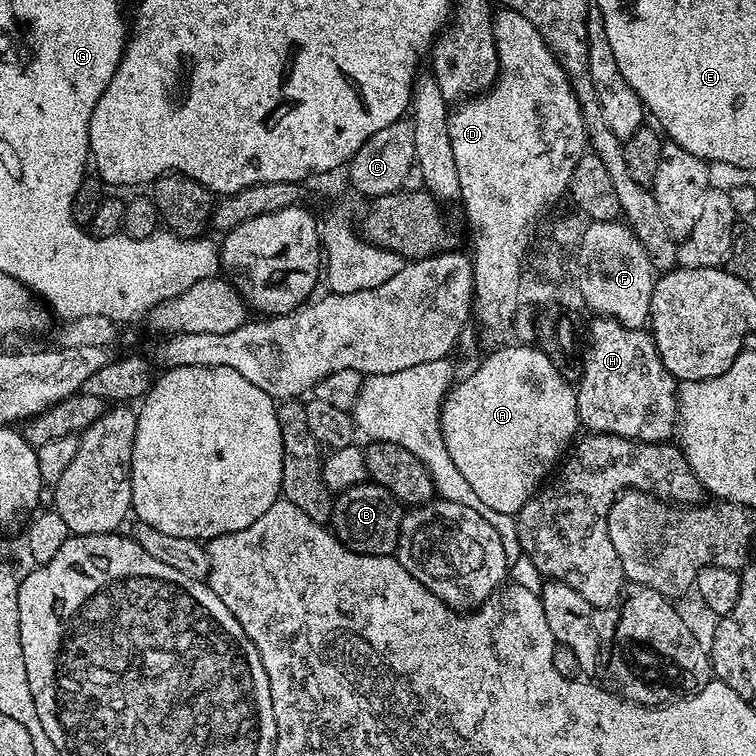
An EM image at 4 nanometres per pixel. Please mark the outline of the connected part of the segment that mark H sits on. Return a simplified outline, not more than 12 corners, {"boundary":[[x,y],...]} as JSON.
{"boundary":[[588,328],[585,429],[668,442],[678,382],[651,331]]}

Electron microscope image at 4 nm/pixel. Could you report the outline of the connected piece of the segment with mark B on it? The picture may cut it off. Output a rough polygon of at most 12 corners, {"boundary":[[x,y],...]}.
{"boundary":[[365,482],[335,493],[331,531],[347,548],[390,556],[405,509]]}

